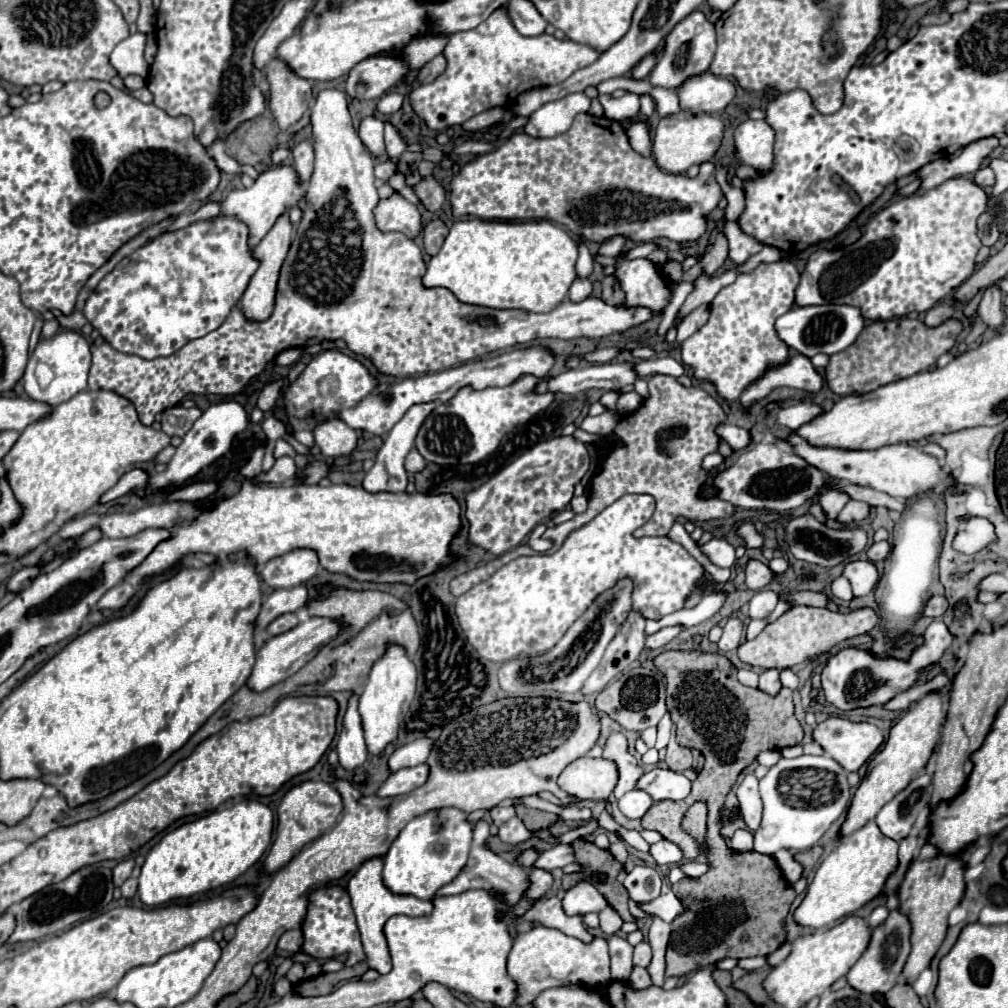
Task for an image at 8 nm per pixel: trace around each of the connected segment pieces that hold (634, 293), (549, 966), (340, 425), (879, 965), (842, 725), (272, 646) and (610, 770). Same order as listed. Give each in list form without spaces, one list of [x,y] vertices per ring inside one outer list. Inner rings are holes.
[[[624,260],[616,266],[614,276],[626,292],[626,304],[646,306],[654,312],[666,308],[666,302],[670,300],[670,290],[666,282],[658,276],[658,270],[650,260]]]
[[[536,924],[530,932],[518,934],[514,946],[508,954],[508,974],[518,984],[516,1004],[526,1006],[542,990],[554,986],[586,986],[588,990],[598,990],[610,984],[610,958],[608,944],[604,938],[594,938],[592,942],[582,942],[578,938],[566,936],[560,930]]]
[[[338,416],[326,418],[318,422],[312,430],[316,446],[322,450],[324,456],[328,458],[338,458],[338,456],[348,456],[356,448],[356,432]]]
[[[898,908],[892,910],[878,928],[872,930],[872,940],[868,950],[862,954],[862,958],[852,966],[852,970],[846,974],[848,984],[852,988],[858,988],[860,992],[870,992],[870,994],[886,994],[894,984],[898,982],[898,976],[902,974],[902,968],[906,964],[906,958],[910,954],[910,934],[912,934],[912,924],[906,914],[902,914]]]
[[[828,718],[814,728],[814,740],[844,770],[858,772],[862,764],[884,744],[884,734],[868,722]]]
[[[308,618],[306,622],[300,622],[296,628],[292,628],[290,632],[284,632],[280,636],[274,636],[266,642],[266,646],[262,650],[258,650],[256,654],[256,664],[254,670],[248,678],[250,688],[254,688],[256,692],[262,692],[282,680],[286,680],[288,676],[292,676],[294,672],[298,672],[306,662],[310,662],[318,650],[322,646],[326,646],[336,634],[338,634],[338,622],[334,620],[326,620],[326,618]]]
[[[578,758],[558,778],[558,786],[580,800],[608,800],[618,784],[618,766],[606,758]]]

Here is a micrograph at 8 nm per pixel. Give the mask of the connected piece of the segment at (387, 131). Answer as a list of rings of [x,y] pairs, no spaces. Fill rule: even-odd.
[[[384,122],[384,142],[386,142],[386,154],[392,164],[400,164],[400,156],[406,152],[406,142],[400,138],[396,128],[390,122]]]

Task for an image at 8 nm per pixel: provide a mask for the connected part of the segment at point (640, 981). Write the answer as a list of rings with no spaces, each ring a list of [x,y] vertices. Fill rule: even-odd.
[[[636,966],[634,972],[632,972],[632,976],[630,976],[630,980],[628,980],[628,984],[630,984],[634,990],[646,990],[646,988],[650,988],[650,986],[652,986],[652,980],[650,980],[648,970]]]

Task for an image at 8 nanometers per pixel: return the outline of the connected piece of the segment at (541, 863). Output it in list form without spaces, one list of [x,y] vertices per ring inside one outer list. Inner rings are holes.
[[[558,844],[550,850],[544,850],[538,858],[538,868],[546,868],[546,870],[554,870],[554,868],[564,868],[566,864],[576,862],[574,856],[574,848],[570,844]]]

